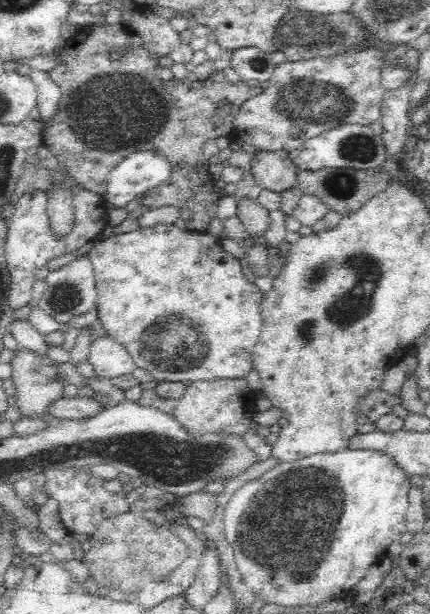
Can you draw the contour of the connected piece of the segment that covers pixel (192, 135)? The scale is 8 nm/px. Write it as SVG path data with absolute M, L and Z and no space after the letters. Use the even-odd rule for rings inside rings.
M104 22L102 25L86 25L84 27L78 27L76 34L74 34L73 39L69 40L65 44L61 45L61 52L55 53L56 56L56 65L52 67L52 69L48 69L48 79L54 82L56 86L61 90L61 99L58 103L58 109L50 119L47 120L47 125L43 134L43 144L52 151L53 155L57 158L57 161L64 169L62 170L62 179L53 178L51 184L47 187L45 193L49 197L47 199L47 207L46 214L48 215L48 229L53 237L66 237L66 235L70 234L74 229L75 216L74 216L74 207L73 207L73 196L79 190L91 191L100 198L105 199L109 195L109 191L107 188L107 177L108 174L114 169L114 166L123 158L126 157L129 153L136 151L136 149L156 149L164 155L168 156L170 162L172 162L172 171L170 174L170 179L168 179L166 184L160 185L160 187L150 188L150 191L154 194L154 197L158 197L155 201L148 201L146 205L148 208L158 208L162 207L162 205L167 204L167 200L169 202L173 202L174 205L180 205L187 199L190 194L196 189L196 187L200 187L200 185L204 185L204 183L214 182L214 178L206 166L208 164L208 160L204 158L203 153L203 145L209 139L216 139L219 137L229 137L230 133L232 133L235 123L235 119L238 116L238 113L241 111L242 103L246 102L246 99L250 99L252 95L258 95L258 93L262 93L262 89L257 84L246 83L242 80L238 81L238 83L231 83L226 80L225 75L222 72L213 73L208 79L198 80L189 76L182 80L176 80L173 78L171 81L161 81L158 78L158 71L160 69L160 59L162 57L153 51L148 50L148 48L140 47L134 48L132 46L126 47L124 49L124 55L122 57L116 58L113 56L113 53L110 52L113 48L120 48L120 43L124 43L126 41L127 32L126 24L124 23L116 23L109 25ZM193 163L202 163L203 166L199 171L194 170L192 168Z

